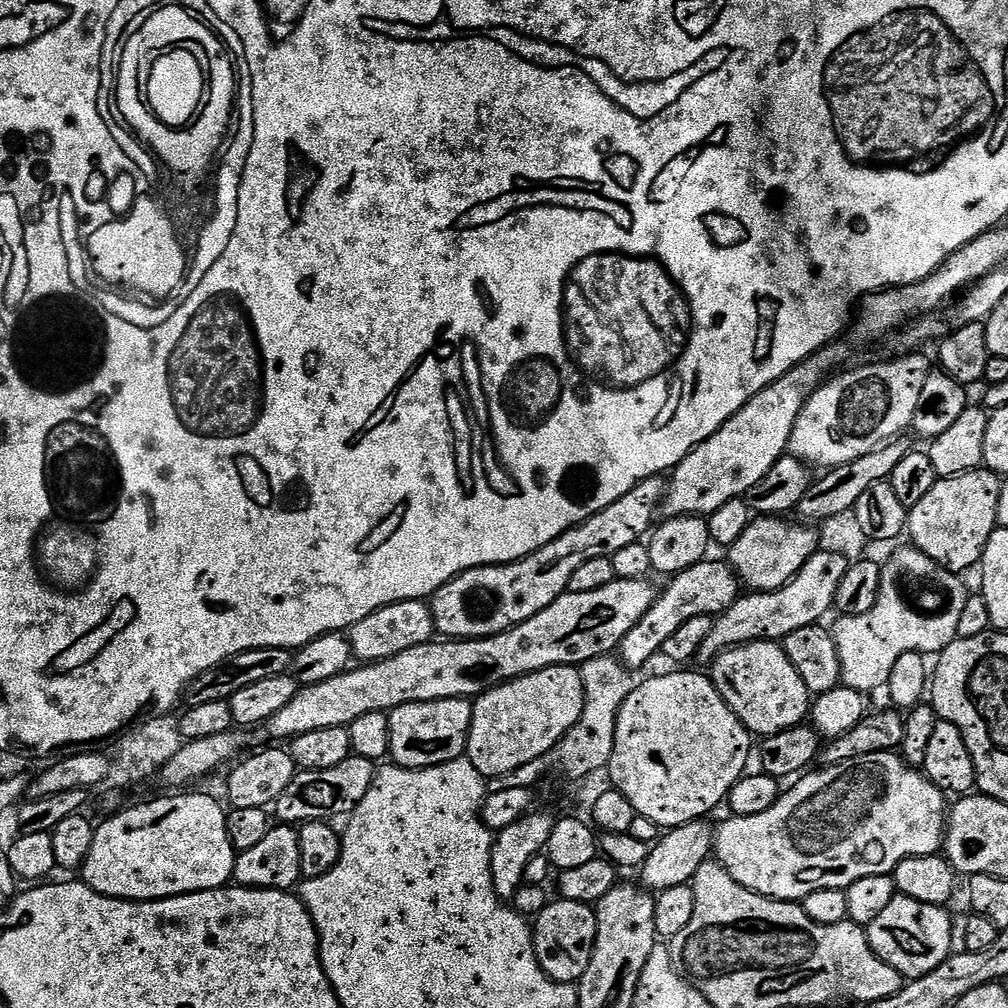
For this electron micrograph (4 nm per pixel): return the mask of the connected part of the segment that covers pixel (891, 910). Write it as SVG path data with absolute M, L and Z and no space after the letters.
M897 894L890 906L886 906L874 922L867 924L868 944L878 959L894 966L900 976L917 980L942 966L942 962L953 955L951 934L954 923L946 913L944 908L914 902L912 898Z

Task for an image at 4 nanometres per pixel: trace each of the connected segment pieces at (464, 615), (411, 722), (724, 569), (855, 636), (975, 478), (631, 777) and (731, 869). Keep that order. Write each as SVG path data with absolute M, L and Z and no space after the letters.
M651 476L634 486L630 494L622 494L618 502L610 502L606 510L598 510L590 518L586 518L581 524L575 524L570 530L566 530L554 542L542 546L529 556L520 560L514 560L511 564L488 564L484 568L471 568L469 572L462 572L455 576L449 584L444 584L430 598L432 612L432 627L441 637L455 638L458 640L482 640L486 636L497 636L499 632L526 622L537 616L546 606L550 606L558 597L568 591L570 574L578 570L578 566L590 562L592 558L612 556L618 550L626 546L634 546L641 543L651 533L654 521L661 511L664 502L664 490L666 484L661 477Z
M463 700L410 702L388 713L390 722L391 763L402 768L429 768L461 759L468 746L468 731L472 725L472 704Z
M705 558L700 563L690 566L690 570L682 570L676 576L667 581L668 584L657 595L656 600L646 610L642 622L630 630L622 638L618 649L619 659L625 668L635 670L643 664L651 662L663 649L666 638L675 634L682 622L690 622L690 618L699 616L720 616L729 606L735 604L742 592L742 585L736 578L736 573L728 567L727 563L720 564L713 558Z
M894 578L892 592L878 590L874 610L861 616L840 616L837 624L831 625L838 676L843 687L865 694L876 692L879 688L881 691L887 685L890 670L894 670L894 662L898 662L902 654L939 654L947 644L957 639L958 613L939 611L936 620L920 620L920 608L908 601L904 586L899 579Z
M987 470L967 472L961 476L948 476L937 479L936 485L914 506L906 516L906 536L912 539L917 553L925 556L937 569L948 572L964 572L967 568L975 569L984 557L984 547L990 534L996 531L996 510L1001 481Z
M672 670L665 676L652 676L649 680L644 680L635 685L632 693L626 698L621 710L617 715L616 733L614 734L613 753L610 754L608 762L608 774L612 780L612 787L615 791L623 794L630 802L630 806L635 810L637 816L649 819L650 822L657 825L660 830L677 828L683 824L689 824L695 820L704 820L707 812L712 812L716 807L723 805L728 798L728 792L745 775L748 764L748 755L750 757L754 752L754 737L751 732L745 728L740 719L737 718L726 706L726 702L718 694L718 690L712 684L707 675L700 672L684 672L688 670Z
M879 752L873 756L863 756L854 762L846 762L829 768L821 767L820 772L809 771L795 781L792 789L781 791L780 799L762 814L753 816L732 816L721 828L714 832L714 856L718 863L728 872L734 882L738 882L746 890L758 893L759 896L769 896L772 900L787 900L789 902L803 902L814 890L847 890L851 884L858 882L858 878L871 876L887 876L903 860L911 856L934 856L941 851L946 835L946 804L945 793L933 786L928 777L919 771L913 770L892 752Z

